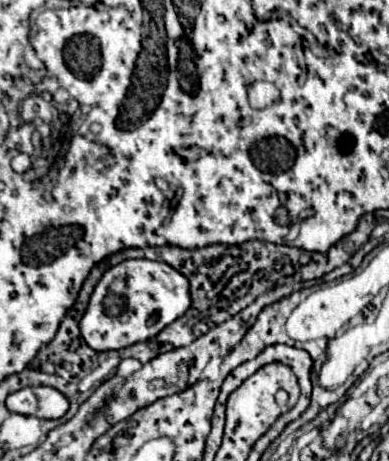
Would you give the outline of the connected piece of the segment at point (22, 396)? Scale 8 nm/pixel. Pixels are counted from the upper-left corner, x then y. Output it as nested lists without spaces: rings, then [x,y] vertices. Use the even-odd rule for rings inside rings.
[[[24,387],[6,399],[10,413],[32,415],[40,419],[60,419],[68,413],[70,401],[54,387]]]

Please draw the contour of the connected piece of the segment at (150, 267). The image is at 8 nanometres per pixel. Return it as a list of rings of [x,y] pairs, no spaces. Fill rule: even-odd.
[[[128,259],[102,275],[80,321],[80,331],[94,351],[124,349],[156,337],[166,325],[182,317],[190,305],[190,283],[180,271],[164,261]]]

